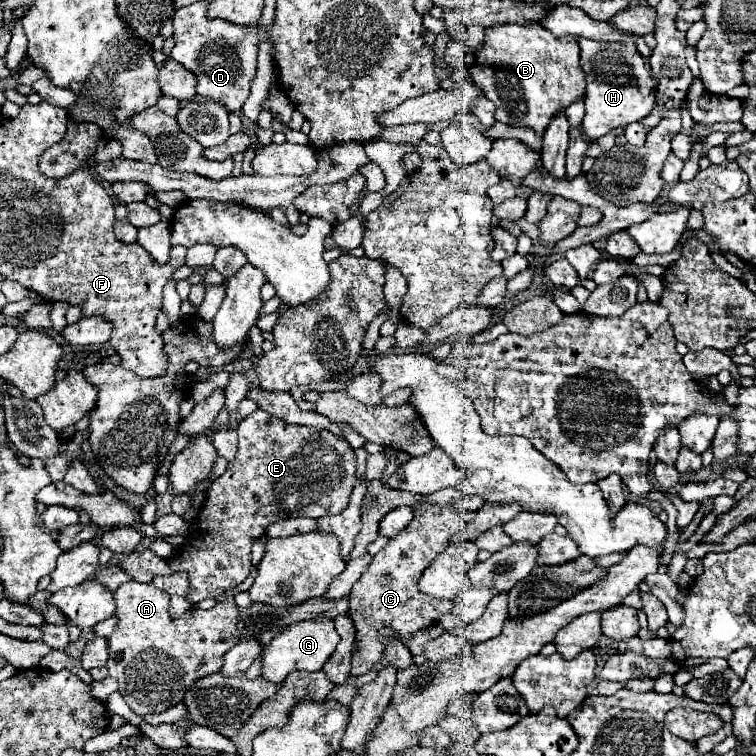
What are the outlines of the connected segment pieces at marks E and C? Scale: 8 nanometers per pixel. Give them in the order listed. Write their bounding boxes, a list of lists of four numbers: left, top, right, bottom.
[[118,409,356,603],[348,505,470,677]]

